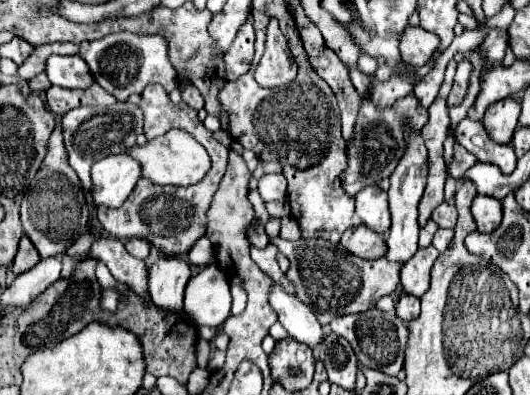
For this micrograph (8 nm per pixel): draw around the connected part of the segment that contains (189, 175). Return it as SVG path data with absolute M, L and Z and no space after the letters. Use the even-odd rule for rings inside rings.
M171 129L165 135L147 141L147 145L135 145L135 149L127 149L131 157L141 161L143 177L157 183L157 185L175 185L175 187L189 187L199 183L207 171L211 169L211 159L203 145L199 145L189 133L181 129Z

